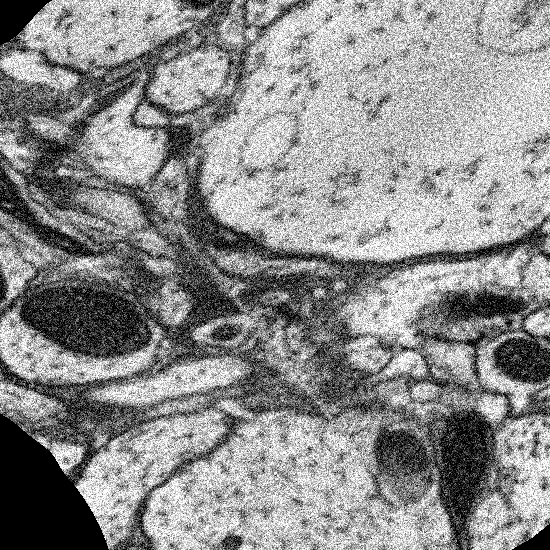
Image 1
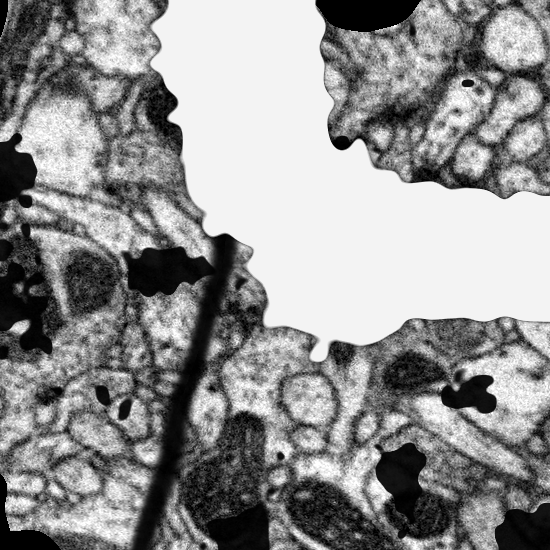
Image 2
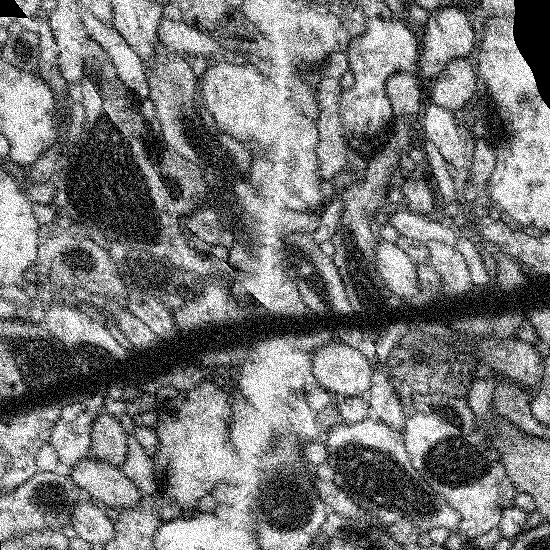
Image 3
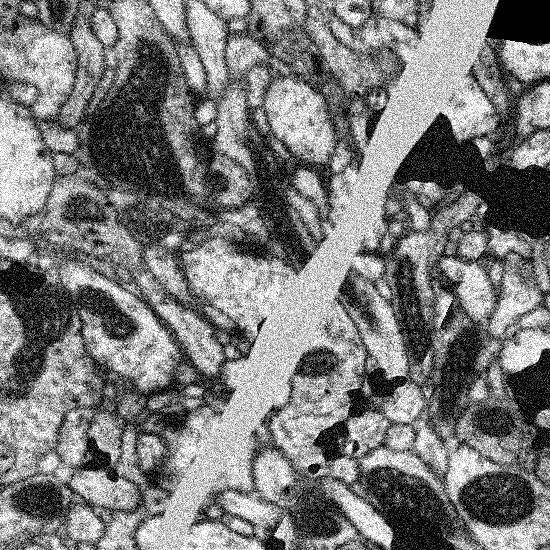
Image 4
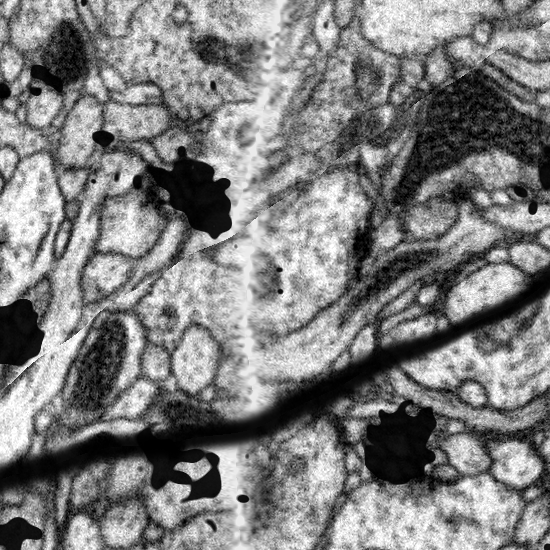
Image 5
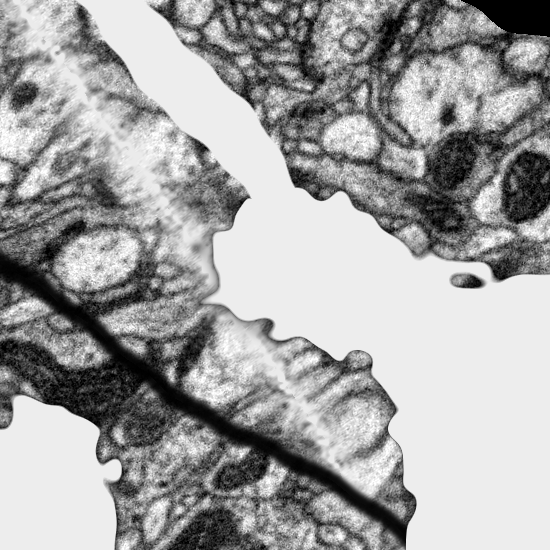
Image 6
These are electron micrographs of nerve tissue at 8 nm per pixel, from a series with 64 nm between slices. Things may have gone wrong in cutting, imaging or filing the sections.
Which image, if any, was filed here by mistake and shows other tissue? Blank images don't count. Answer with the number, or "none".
1

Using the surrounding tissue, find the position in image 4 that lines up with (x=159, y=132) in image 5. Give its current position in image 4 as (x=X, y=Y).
(x=113, y=412)

